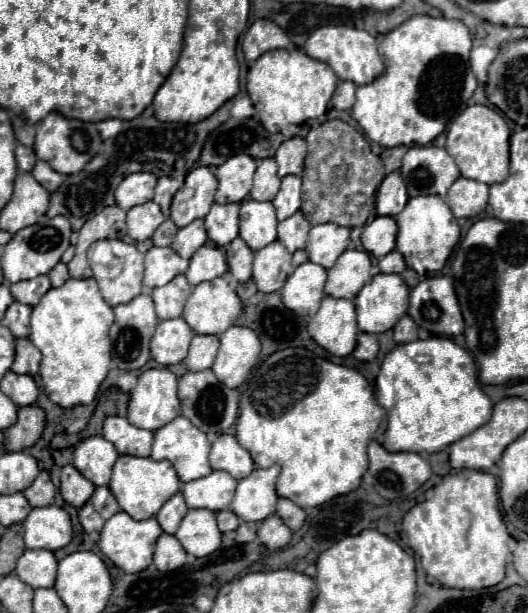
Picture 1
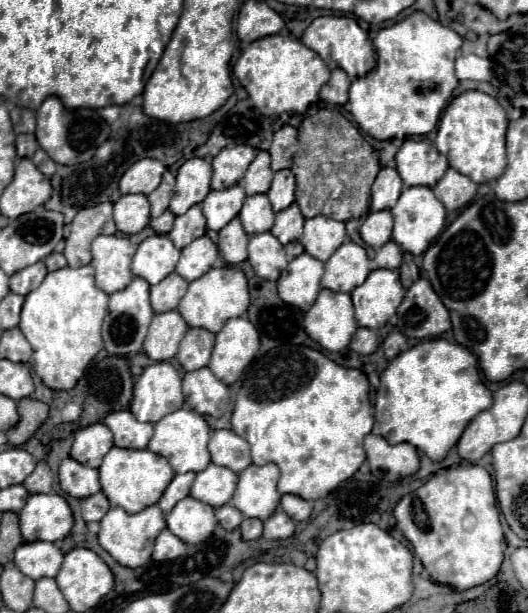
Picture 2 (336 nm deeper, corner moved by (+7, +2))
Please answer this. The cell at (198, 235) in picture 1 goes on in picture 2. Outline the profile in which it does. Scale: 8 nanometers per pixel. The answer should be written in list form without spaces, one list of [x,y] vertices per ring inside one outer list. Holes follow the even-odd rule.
[[[193,205],[185,215],[179,215],[175,219],[175,225],[173,225],[169,237],[177,245],[177,249],[183,249],[197,237],[203,237],[205,231],[207,231],[207,227],[205,227],[205,217],[201,213],[201,205]]]

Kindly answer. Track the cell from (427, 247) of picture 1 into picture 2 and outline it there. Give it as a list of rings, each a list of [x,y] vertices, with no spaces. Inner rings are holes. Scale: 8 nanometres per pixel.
[[[405,187],[397,205],[391,209],[395,225],[393,225],[393,239],[397,245],[401,245],[403,251],[409,251],[413,255],[425,253],[425,249],[431,245],[431,241],[443,231],[445,227],[445,207],[429,187]]]

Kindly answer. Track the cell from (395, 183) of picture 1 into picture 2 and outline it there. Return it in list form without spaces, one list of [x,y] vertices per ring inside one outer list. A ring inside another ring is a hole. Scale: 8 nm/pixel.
[[[383,167],[371,189],[371,211],[391,209],[403,191],[403,181],[393,167]]]

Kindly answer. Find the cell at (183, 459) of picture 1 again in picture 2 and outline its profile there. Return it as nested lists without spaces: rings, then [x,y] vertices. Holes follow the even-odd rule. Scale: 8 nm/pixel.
[[[179,409],[175,413],[165,415],[161,421],[155,423],[155,433],[149,441],[149,449],[157,455],[163,455],[171,463],[175,473],[187,473],[187,471],[199,473],[201,469],[205,469],[211,463],[211,455],[207,451],[209,435],[211,435],[211,429],[197,411]]]

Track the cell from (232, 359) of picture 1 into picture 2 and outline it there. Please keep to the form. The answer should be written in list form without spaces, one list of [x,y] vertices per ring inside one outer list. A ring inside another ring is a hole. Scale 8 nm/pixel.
[[[235,317],[215,337],[215,349],[211,355],[209,369],[225,385],[235,383],[243,369],[253,361],[259,351],[259,333],[255,325],[245,317]]]

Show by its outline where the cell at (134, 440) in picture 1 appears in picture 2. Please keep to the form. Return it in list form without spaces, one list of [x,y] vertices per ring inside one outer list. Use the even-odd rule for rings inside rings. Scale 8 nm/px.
[[[113,411],[103,423],[113,431],[115,445],[125,449],[145,449],[149,439],[153,437],[153,425],[141,423],[133,417],[131,411]]]

